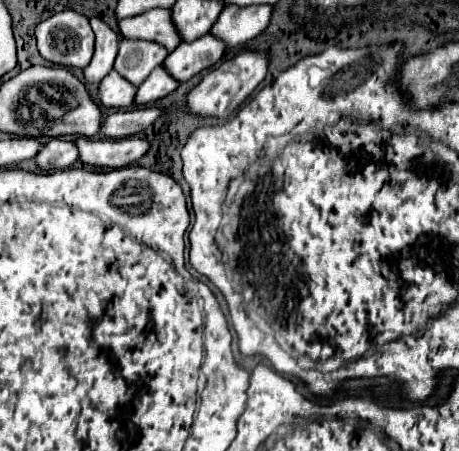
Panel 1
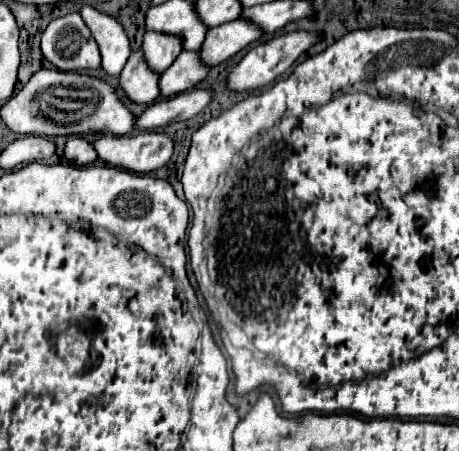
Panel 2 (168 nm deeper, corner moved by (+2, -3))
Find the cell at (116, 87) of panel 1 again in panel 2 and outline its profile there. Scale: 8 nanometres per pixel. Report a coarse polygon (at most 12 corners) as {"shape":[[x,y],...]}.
{"shape":[[132,52],[120,72],[120,88],[136,104],[158,98],[158,74]]}

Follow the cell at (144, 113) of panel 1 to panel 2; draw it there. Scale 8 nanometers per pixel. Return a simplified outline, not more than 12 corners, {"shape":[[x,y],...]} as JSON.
{"shape":[[208,90],[158,100],[136,116],[134,130],[182,122],[208,106]]}

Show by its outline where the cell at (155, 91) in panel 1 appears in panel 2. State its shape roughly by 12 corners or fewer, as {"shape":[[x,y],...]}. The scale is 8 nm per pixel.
{"shape":[[182,52],[160,74],[160,98],[194,88],[208,74],[198,52]]}

